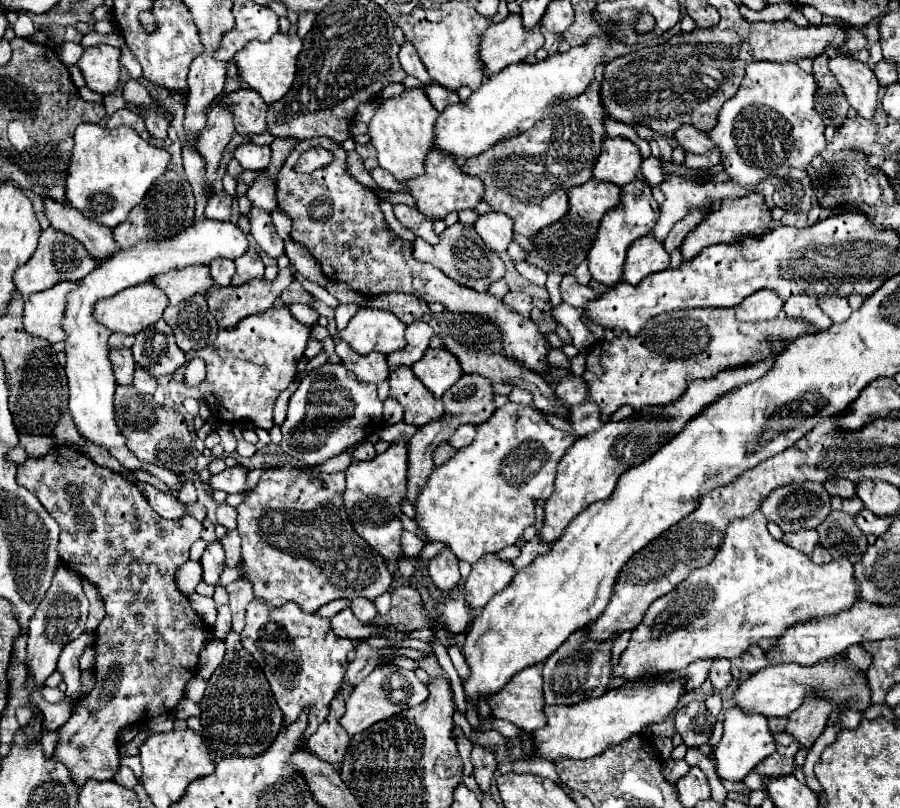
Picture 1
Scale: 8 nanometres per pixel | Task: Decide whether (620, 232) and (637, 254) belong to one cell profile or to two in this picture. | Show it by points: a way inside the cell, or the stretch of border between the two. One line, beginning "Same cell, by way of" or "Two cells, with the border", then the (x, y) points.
Two cells, with the border (623, 279), (627, 250), (631, 247), (631, 244), (635, 242), (635, 240), (638, 240), (640, 237), (651, 234)

